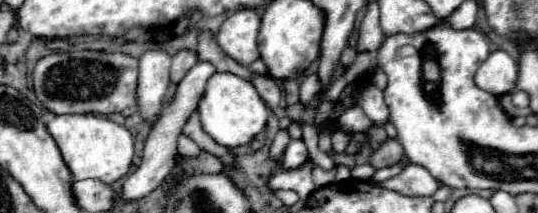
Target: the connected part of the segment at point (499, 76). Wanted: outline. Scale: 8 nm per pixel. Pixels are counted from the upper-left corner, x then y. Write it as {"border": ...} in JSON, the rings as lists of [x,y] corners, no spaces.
{"border":[[[496,50],[488,56],[488,60],[476,72],[476,86],[494,94],[502,96],[512,92],[518,78],[518,64],[516,60],[506,54],[504,50]]]}

